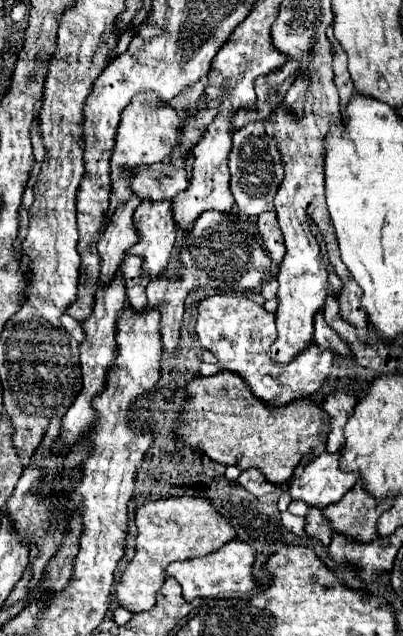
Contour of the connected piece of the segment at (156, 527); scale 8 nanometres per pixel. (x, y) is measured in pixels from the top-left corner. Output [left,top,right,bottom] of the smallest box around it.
[116,497,236,613]

